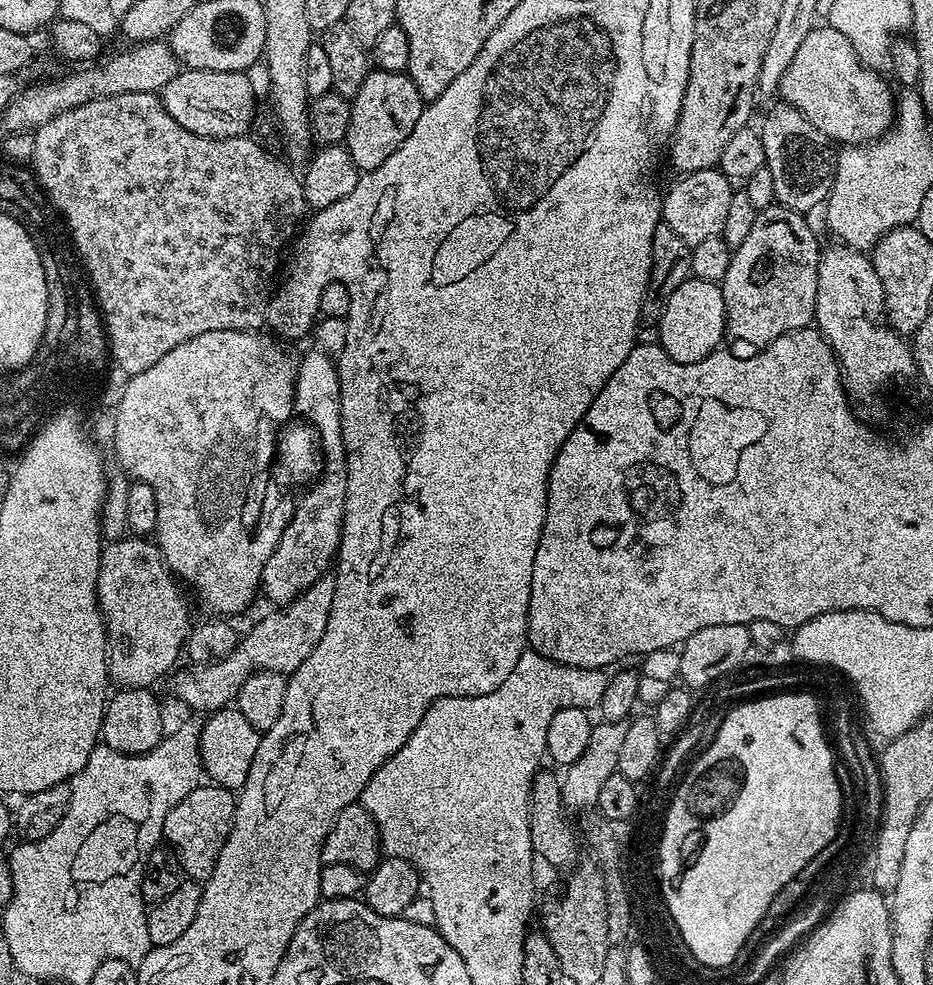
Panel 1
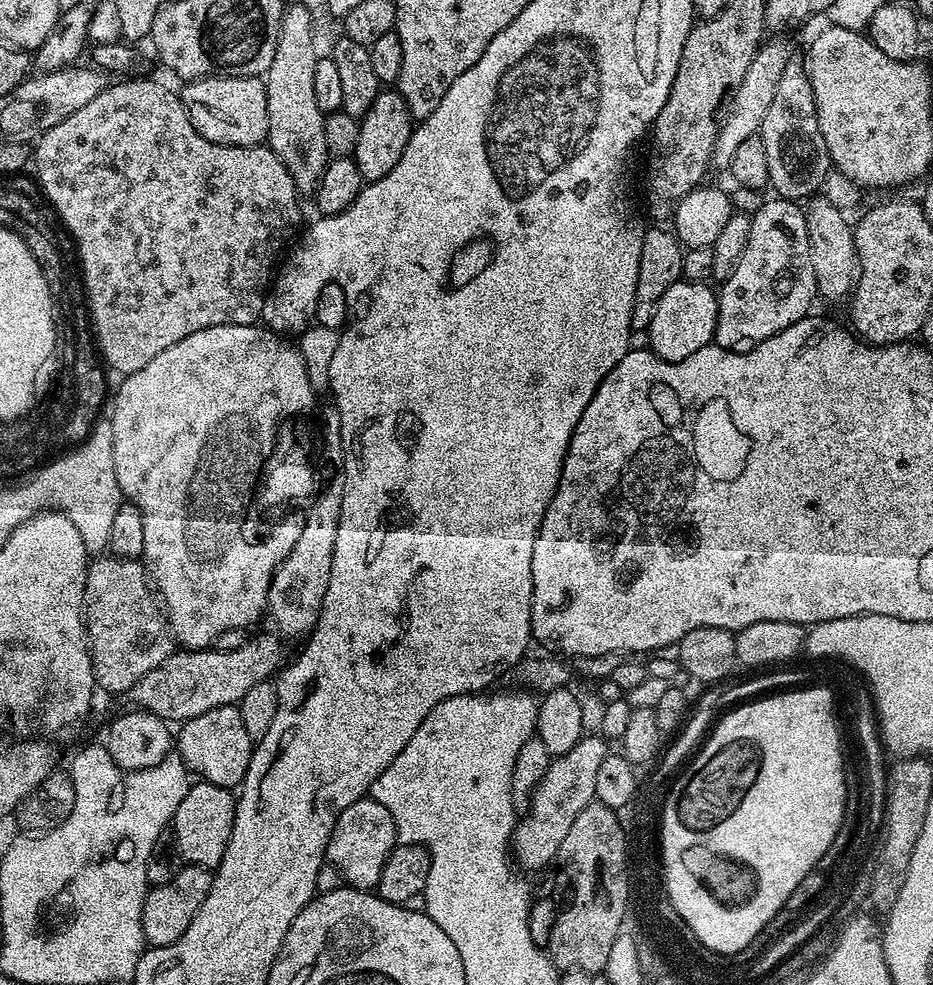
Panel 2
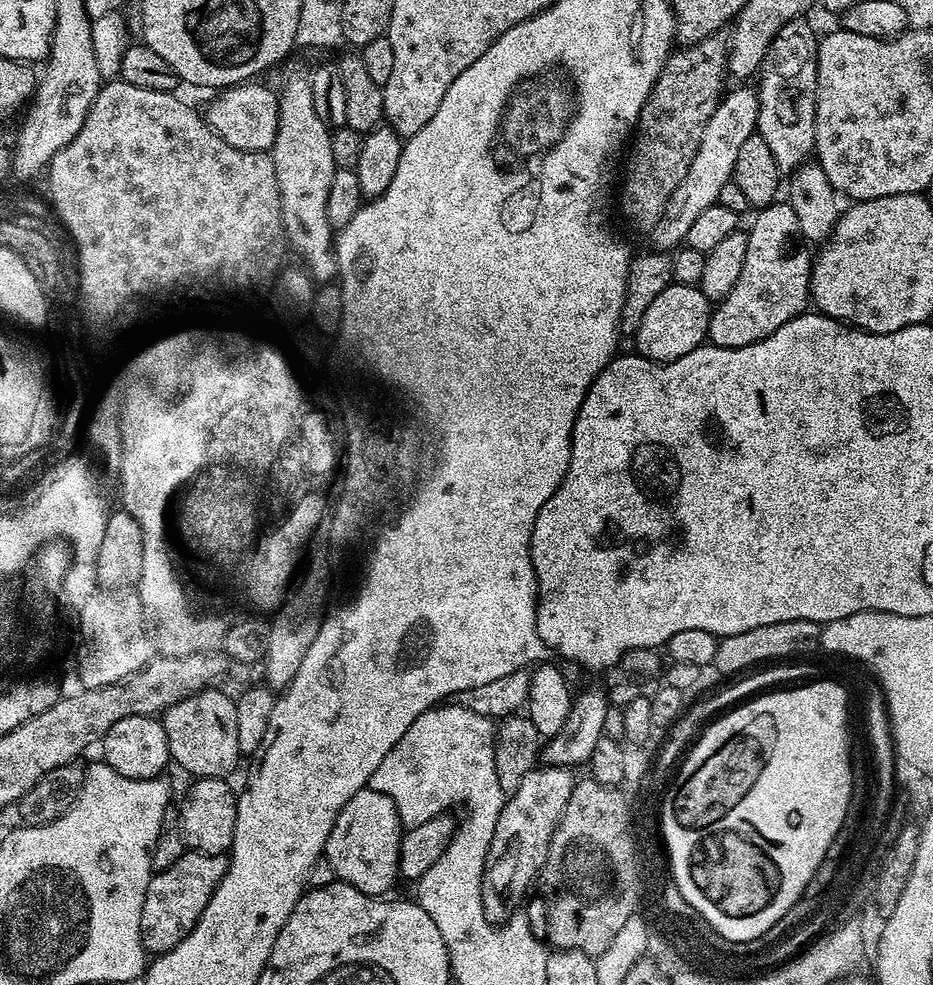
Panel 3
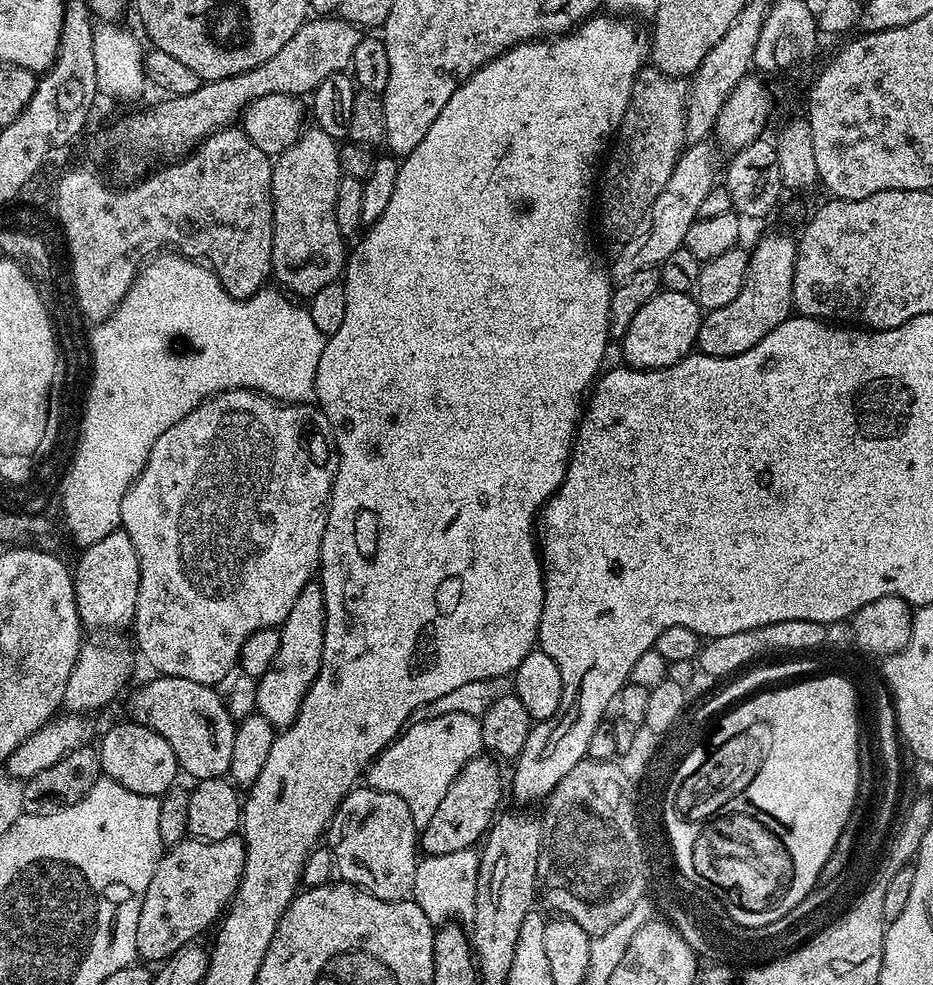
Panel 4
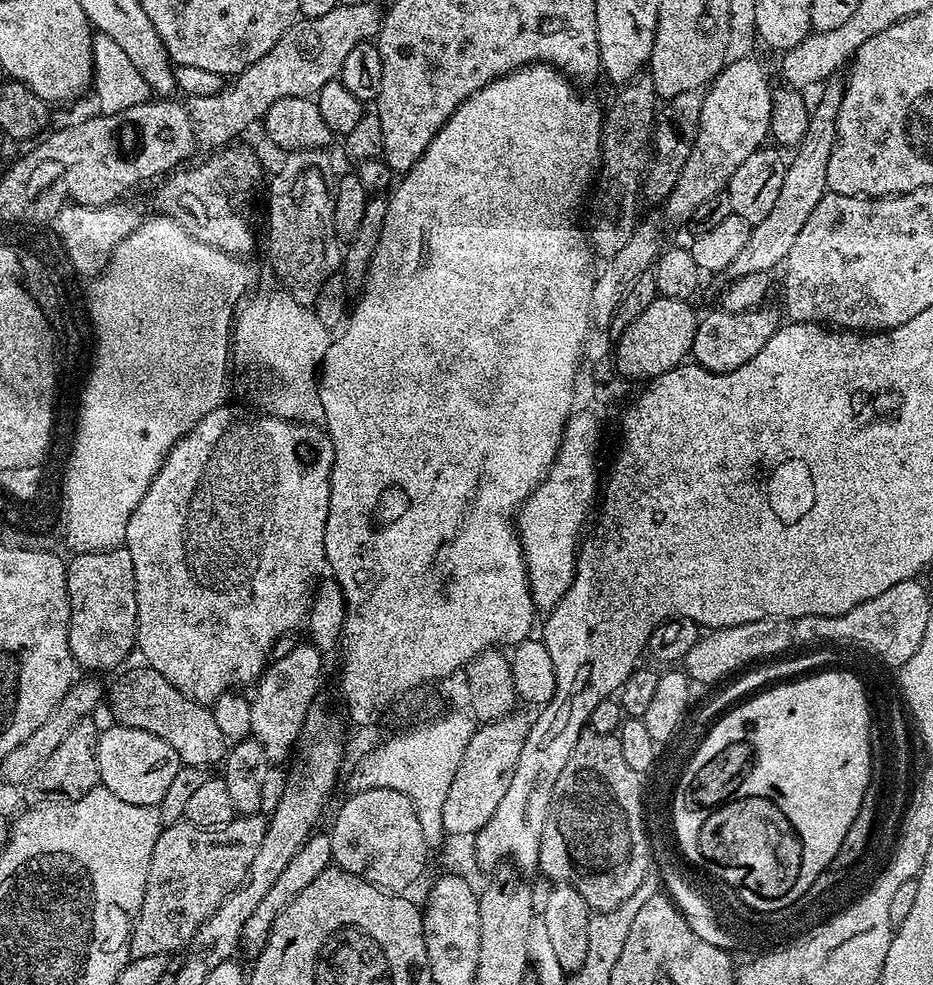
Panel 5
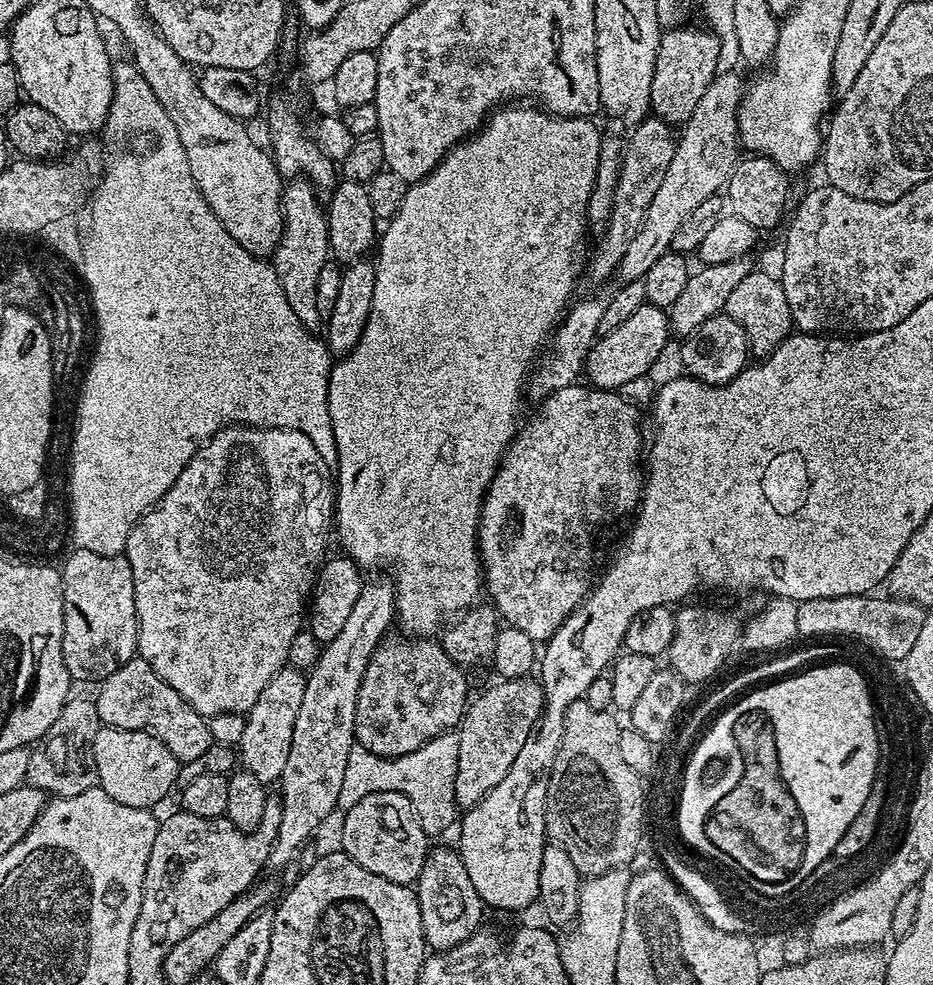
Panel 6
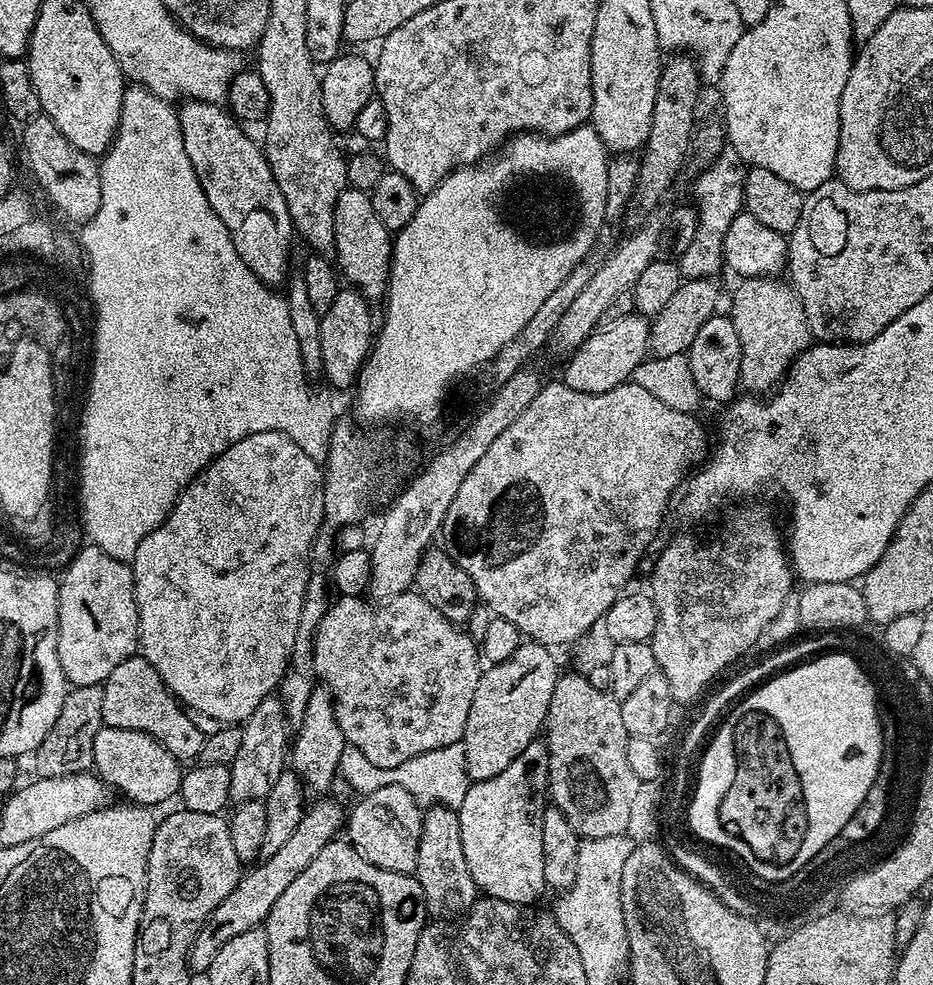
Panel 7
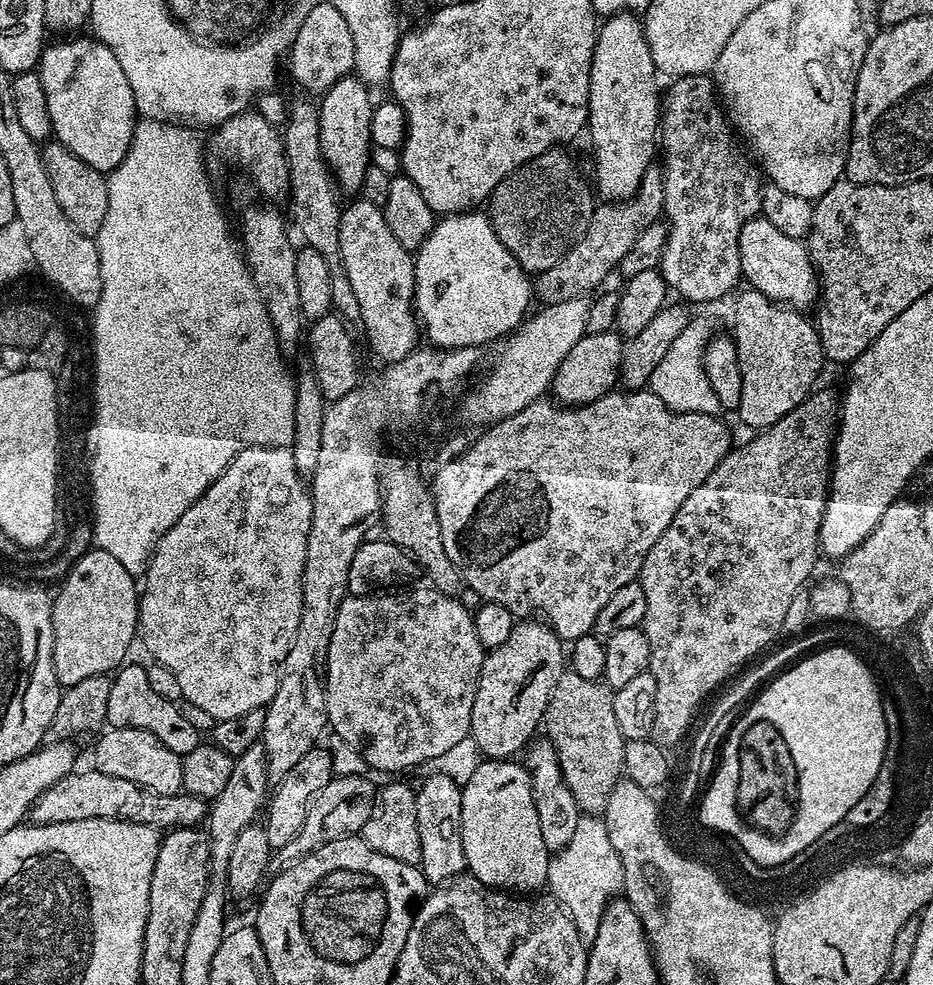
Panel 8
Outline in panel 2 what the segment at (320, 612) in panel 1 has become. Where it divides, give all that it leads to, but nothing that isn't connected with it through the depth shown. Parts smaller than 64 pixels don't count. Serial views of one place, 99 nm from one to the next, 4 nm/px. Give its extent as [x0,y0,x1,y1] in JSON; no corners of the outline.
[126,635,285,722]

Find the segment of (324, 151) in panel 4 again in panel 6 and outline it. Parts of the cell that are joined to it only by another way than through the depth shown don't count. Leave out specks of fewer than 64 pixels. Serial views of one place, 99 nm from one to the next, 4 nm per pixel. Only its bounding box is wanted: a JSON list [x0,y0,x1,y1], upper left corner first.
[270,178,330,333]

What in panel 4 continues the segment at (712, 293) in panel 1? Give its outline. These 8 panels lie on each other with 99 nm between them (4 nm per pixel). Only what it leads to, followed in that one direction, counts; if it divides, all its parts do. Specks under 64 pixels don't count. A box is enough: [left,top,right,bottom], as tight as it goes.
[622,290,702,368]

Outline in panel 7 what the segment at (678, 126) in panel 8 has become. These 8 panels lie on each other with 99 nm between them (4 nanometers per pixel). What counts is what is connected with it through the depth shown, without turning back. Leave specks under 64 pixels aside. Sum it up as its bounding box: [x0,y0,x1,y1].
[678,155,745,280]

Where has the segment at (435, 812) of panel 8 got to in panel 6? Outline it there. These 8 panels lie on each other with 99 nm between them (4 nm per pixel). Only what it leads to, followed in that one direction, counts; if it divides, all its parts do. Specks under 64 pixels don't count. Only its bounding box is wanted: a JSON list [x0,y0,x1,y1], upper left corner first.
[414,847,486,952]

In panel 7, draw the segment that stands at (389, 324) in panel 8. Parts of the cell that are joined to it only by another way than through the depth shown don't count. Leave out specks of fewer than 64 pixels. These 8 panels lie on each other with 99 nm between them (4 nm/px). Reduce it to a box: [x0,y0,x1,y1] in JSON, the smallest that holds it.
[334,187,393,302]

